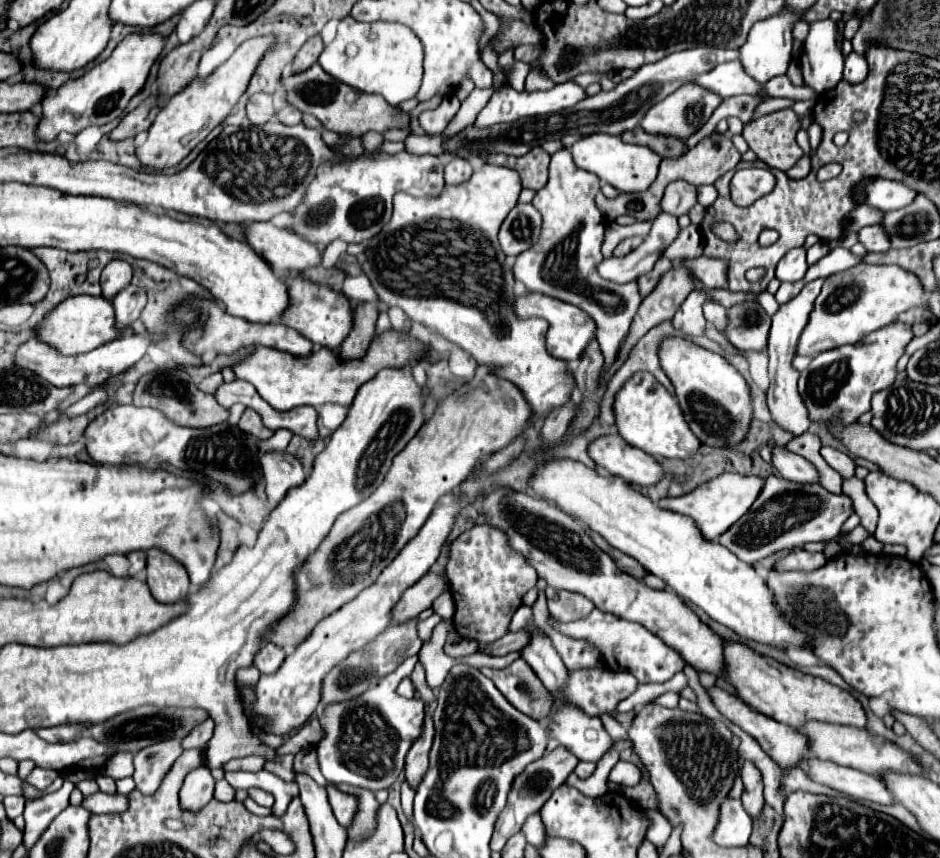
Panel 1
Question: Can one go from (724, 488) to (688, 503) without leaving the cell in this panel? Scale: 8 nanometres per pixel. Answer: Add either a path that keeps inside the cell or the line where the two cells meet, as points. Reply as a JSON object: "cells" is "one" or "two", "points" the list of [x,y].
{"cells":"one","points":[[708,494]]}

